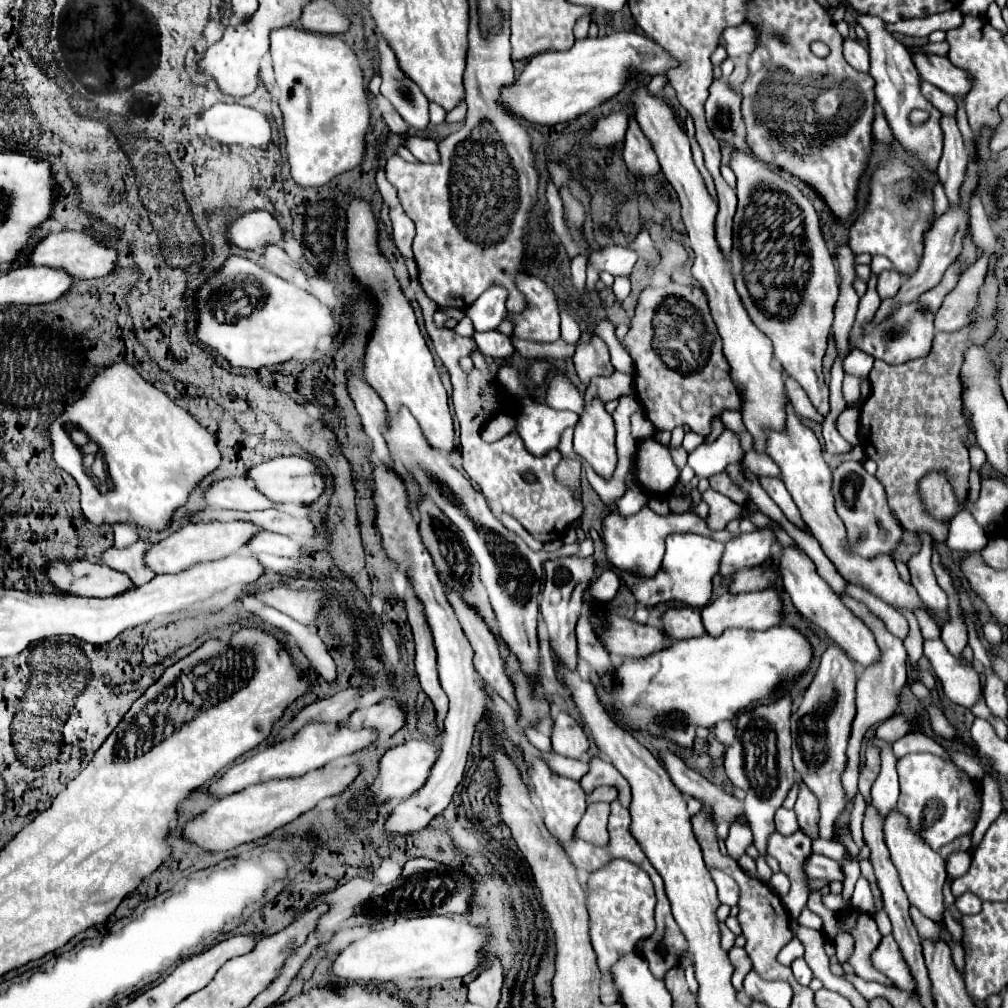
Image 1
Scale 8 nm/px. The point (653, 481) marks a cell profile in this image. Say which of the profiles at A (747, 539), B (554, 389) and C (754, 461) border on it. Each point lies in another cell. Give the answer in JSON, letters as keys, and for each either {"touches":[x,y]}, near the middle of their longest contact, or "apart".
{"A":"apart","B":"apart","C":"apart"}

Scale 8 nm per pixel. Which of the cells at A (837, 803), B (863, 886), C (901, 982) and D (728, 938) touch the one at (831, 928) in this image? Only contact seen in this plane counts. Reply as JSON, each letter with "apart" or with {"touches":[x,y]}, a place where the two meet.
{"A":"apart","B":{"touches":[862,910]},"C":{"touches":[875,967]},"D":"apart"}

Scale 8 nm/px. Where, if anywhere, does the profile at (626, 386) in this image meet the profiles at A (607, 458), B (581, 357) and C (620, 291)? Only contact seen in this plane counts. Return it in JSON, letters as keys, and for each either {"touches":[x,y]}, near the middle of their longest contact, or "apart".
{"A":{"touches":[594,400]},"B":{"touches":[600,376]},"C":"apart"}

